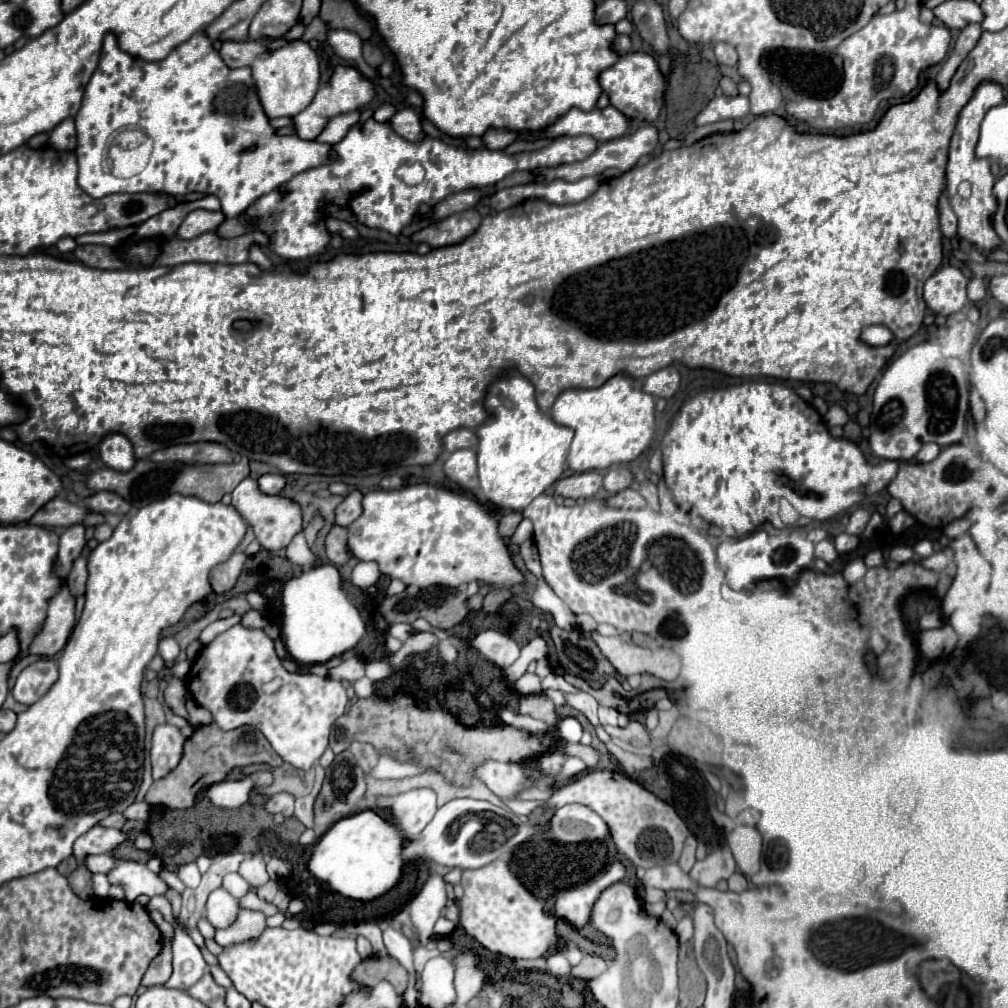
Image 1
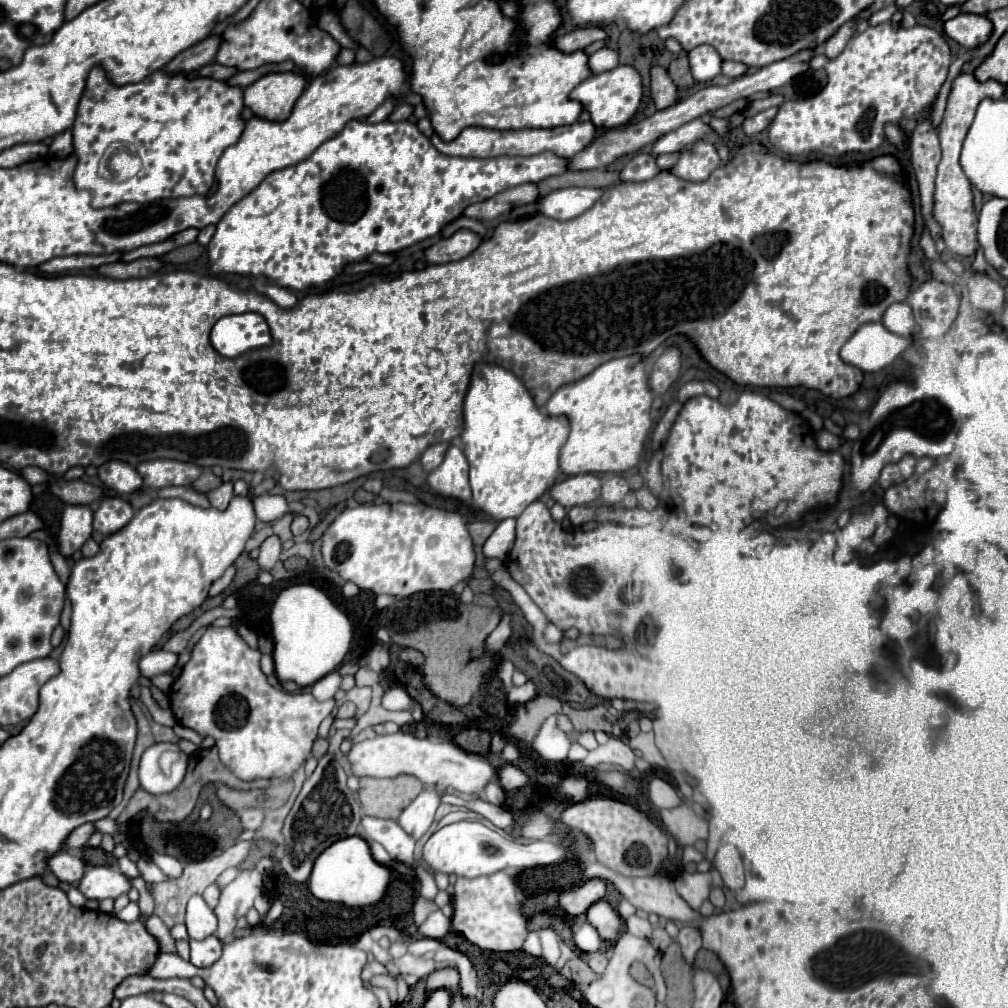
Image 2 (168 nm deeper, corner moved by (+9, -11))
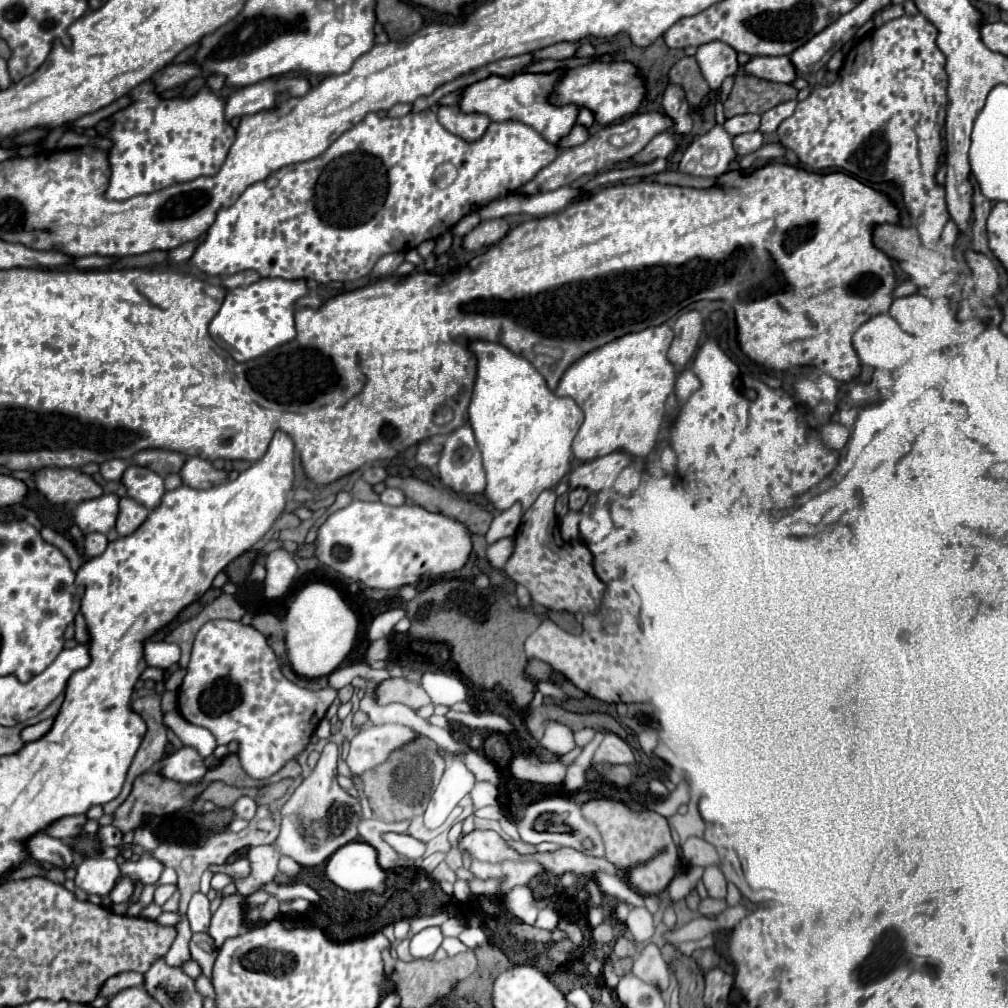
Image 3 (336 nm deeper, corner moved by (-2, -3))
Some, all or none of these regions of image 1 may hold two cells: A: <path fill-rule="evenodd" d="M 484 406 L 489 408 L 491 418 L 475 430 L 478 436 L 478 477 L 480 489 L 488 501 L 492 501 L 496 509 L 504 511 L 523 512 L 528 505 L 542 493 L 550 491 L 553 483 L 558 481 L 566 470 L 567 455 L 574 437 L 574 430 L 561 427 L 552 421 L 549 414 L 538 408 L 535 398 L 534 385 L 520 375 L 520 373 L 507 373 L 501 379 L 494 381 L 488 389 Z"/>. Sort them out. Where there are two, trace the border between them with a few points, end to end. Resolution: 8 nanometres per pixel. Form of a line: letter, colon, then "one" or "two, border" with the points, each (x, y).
A: one

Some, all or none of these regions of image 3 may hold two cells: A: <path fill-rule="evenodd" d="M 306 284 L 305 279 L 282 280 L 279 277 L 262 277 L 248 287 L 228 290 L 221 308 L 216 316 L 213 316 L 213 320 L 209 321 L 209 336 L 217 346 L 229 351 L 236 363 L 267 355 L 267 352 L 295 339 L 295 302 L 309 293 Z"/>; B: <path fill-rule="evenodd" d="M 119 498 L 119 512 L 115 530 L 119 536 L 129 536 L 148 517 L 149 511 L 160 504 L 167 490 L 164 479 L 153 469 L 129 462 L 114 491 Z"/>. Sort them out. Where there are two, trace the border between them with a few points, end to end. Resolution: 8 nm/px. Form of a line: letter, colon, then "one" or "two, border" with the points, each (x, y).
A: one
B: two, border (119, 484), (122, 484), (126, 492), (148, 511)

